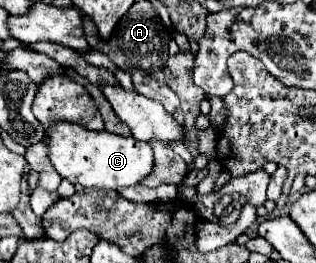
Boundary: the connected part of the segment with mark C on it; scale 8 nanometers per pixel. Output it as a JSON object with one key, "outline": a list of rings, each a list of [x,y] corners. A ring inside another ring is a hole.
{"outline":[[[53,121],[49,133],[43,137],[49,149],[49,161],[55,171],[73,185],[95,187],[95,189],[119,189],[139,185],[143,177],[153,169],[153,151],[145,141],[133,137],[121,137],[109,131],[91,131],[77,123]]]}

